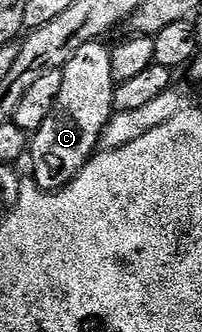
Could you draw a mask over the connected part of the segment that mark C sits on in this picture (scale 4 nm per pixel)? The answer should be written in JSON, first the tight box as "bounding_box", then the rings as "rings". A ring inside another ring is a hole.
{"bounding_box":[31,41,115,193],"rings":[[[94,41],[80,46],[71,57],[71,61],[65,63],[61,71],[63,85],[59,85],[57,104],[53,106],[53,112],[49,114],[47,121],[43,121],[41,128],[32,136],[33,170],[31,170],[31,176],[34,184],[42,191],[56,193],[62,187],[68,187],[81,174],[81,170],[88,165],[90,159],[94,158],[101,141],[101,135],[104,134],[105,127],[115,114],[113,110],[115,84],[111,73],[110,48],[104,47],[103,44],[104,42]]]}

